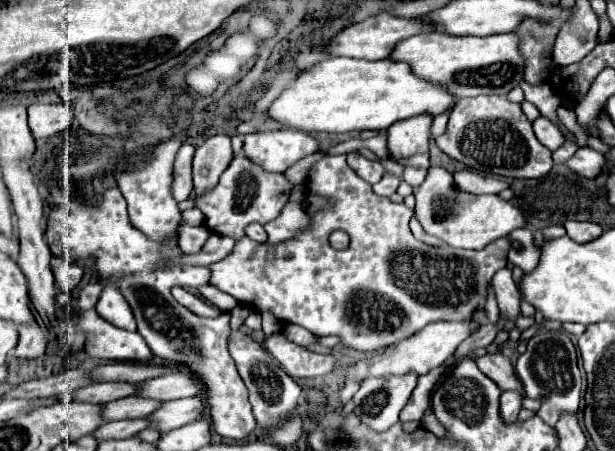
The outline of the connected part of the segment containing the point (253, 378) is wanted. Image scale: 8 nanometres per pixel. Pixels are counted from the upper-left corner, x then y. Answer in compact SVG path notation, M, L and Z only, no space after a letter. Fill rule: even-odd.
M242 305L230 311L230 315L232 315L232 321L230 321L230 327L232 327L232 335L230 335L230 355L236 361L236 367L238 367L238 373L240 373L242 381L244 381L244 385L248 387L250 403L252 403L254 417L256 417L258 425L262 429L276 429L298 407L298 397L302 393L302 387L290 375L286 375L282 371L282 367L278 367L278 365L272 363L272 359L268 357L268 353L264 351L264 347L260 343L256 343L252 337L240 333L240 325L242 325L242 321L250 313L252 313L252 307L242 307Z

